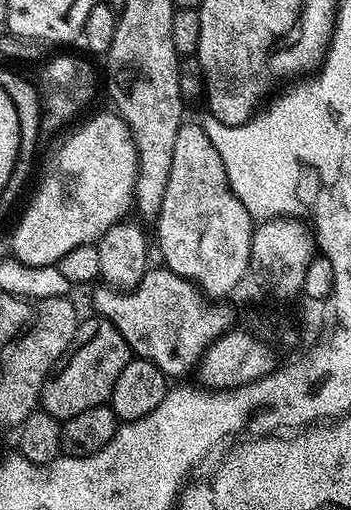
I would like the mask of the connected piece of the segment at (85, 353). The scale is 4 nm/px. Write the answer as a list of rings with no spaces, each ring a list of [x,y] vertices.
[[[99,314],[93,317],[93,320],[81,319],[77,323],[70,346],[66,346],[56,367],[44,380],[39,407],[49,412],[55,420],[63,422],[74,418],[74,414],[82,414],[82,410],[90,410],[90,406],[108,404],[114,382],[118,382],[118,374],[122,374],[129,360],[133,359],[132,349],[115,326]]]

